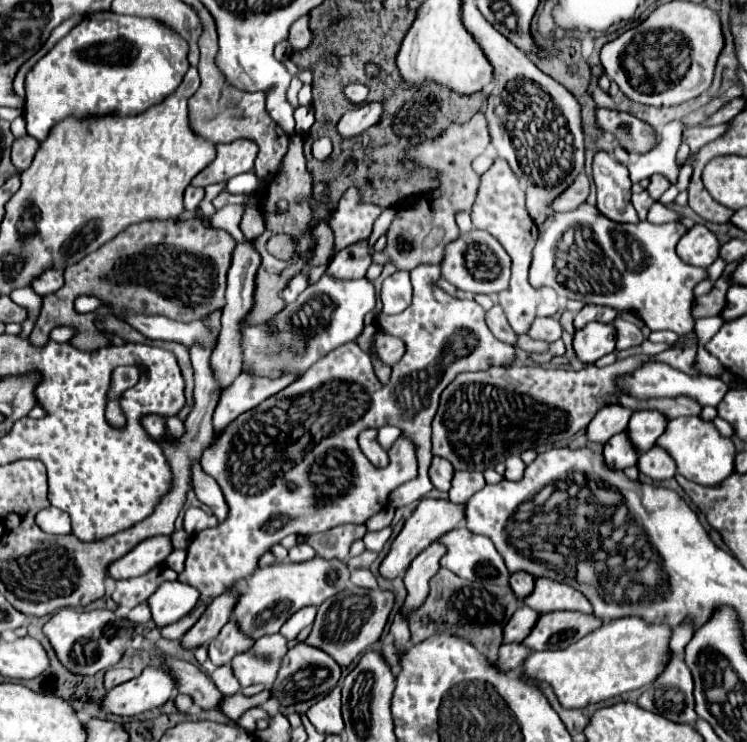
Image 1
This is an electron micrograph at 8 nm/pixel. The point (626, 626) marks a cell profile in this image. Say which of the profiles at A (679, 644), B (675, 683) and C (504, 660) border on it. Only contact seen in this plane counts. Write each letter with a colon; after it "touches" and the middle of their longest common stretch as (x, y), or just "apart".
A: touches (669, 641)
B: touches (660, 673)
C: touches (523, 662)

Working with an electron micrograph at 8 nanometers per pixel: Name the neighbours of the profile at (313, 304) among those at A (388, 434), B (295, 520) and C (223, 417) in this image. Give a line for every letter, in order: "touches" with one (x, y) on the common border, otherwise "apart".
A: apart
B: touches (326, 355)
C: touches (269, 378)

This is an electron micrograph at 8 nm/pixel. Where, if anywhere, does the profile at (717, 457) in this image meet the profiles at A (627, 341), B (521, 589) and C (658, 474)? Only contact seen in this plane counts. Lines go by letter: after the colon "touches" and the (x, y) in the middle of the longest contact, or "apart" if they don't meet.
A: apart
B: apart
C: touches (669, 455)

